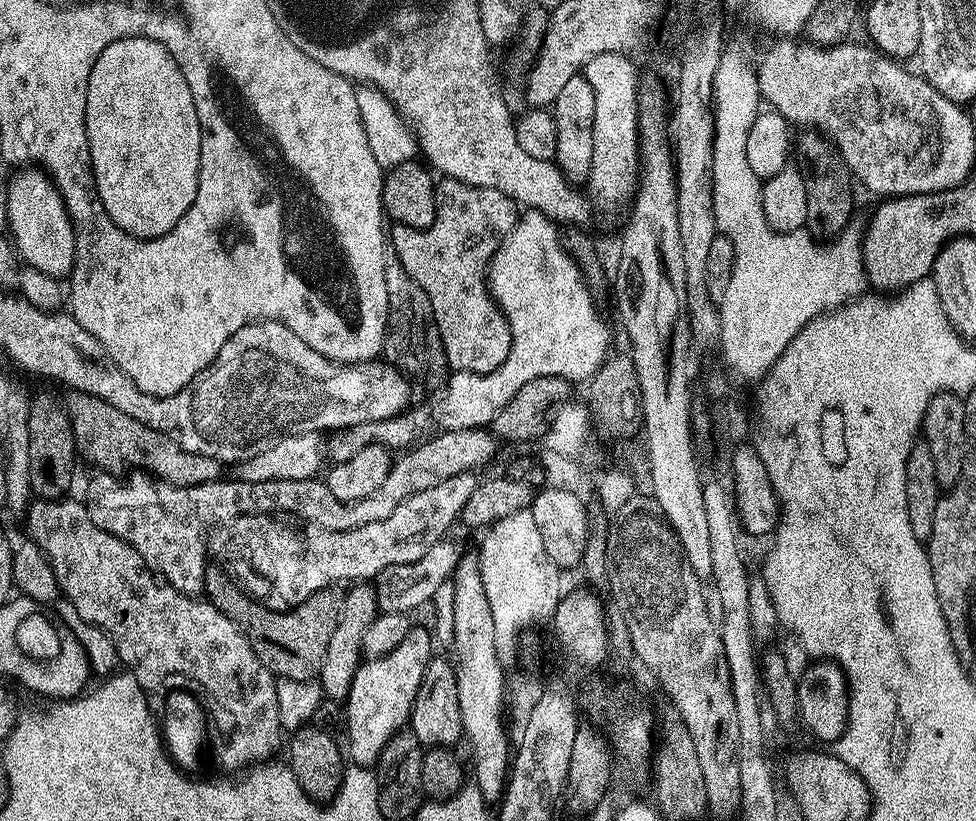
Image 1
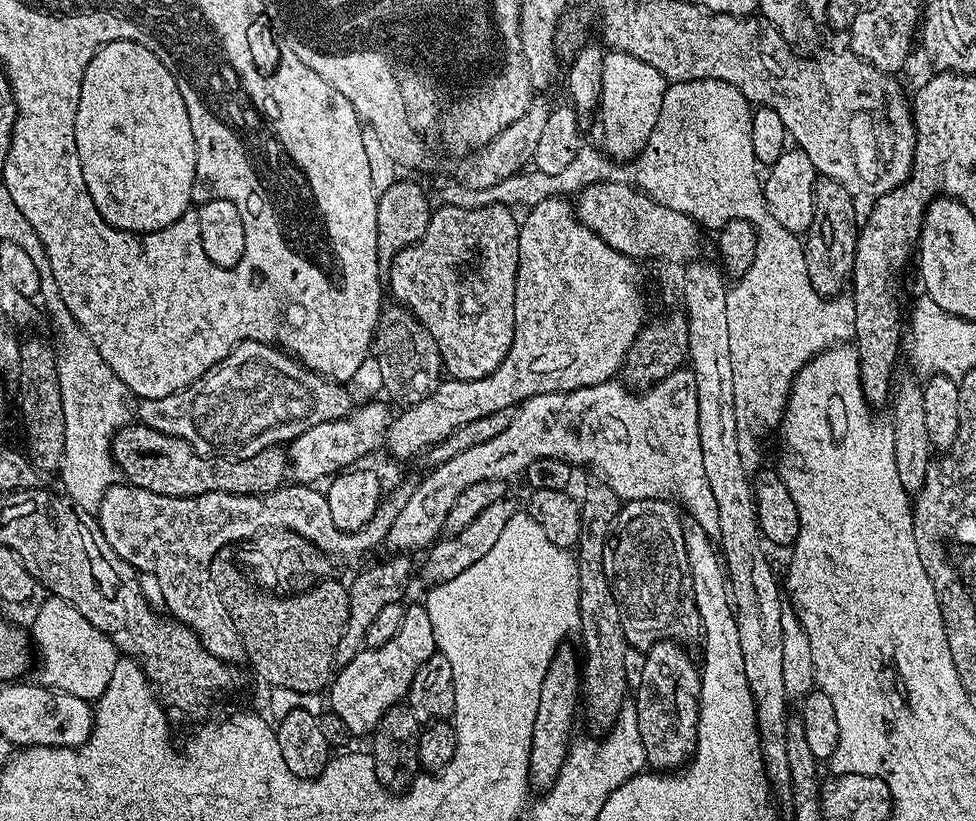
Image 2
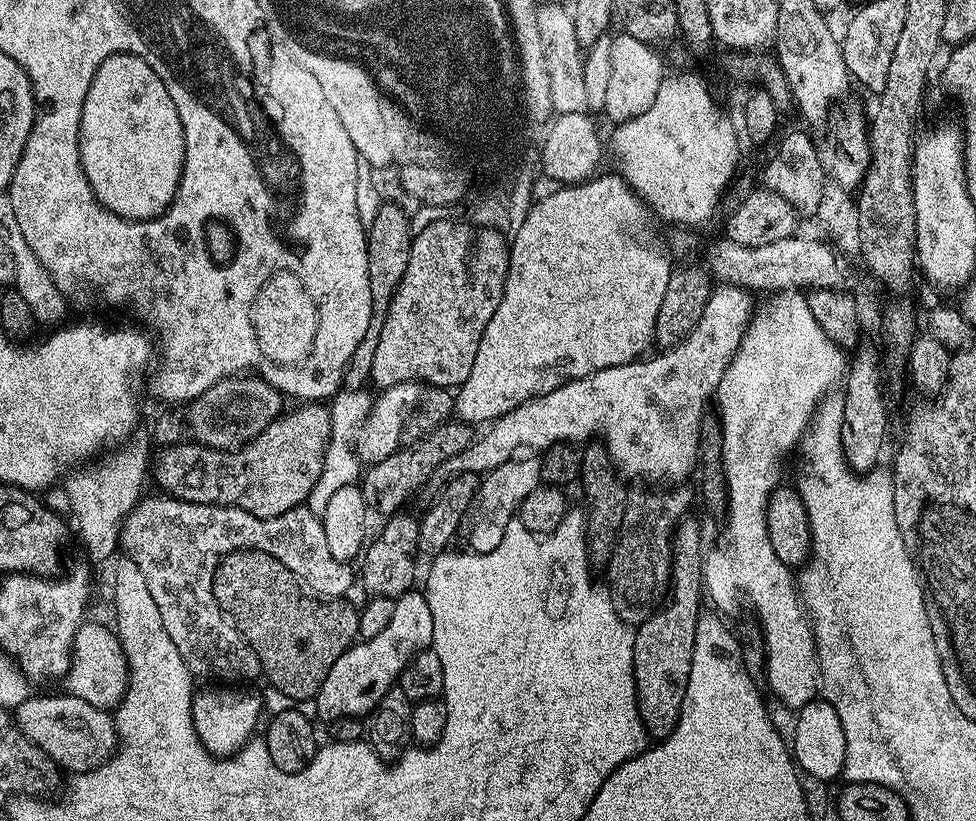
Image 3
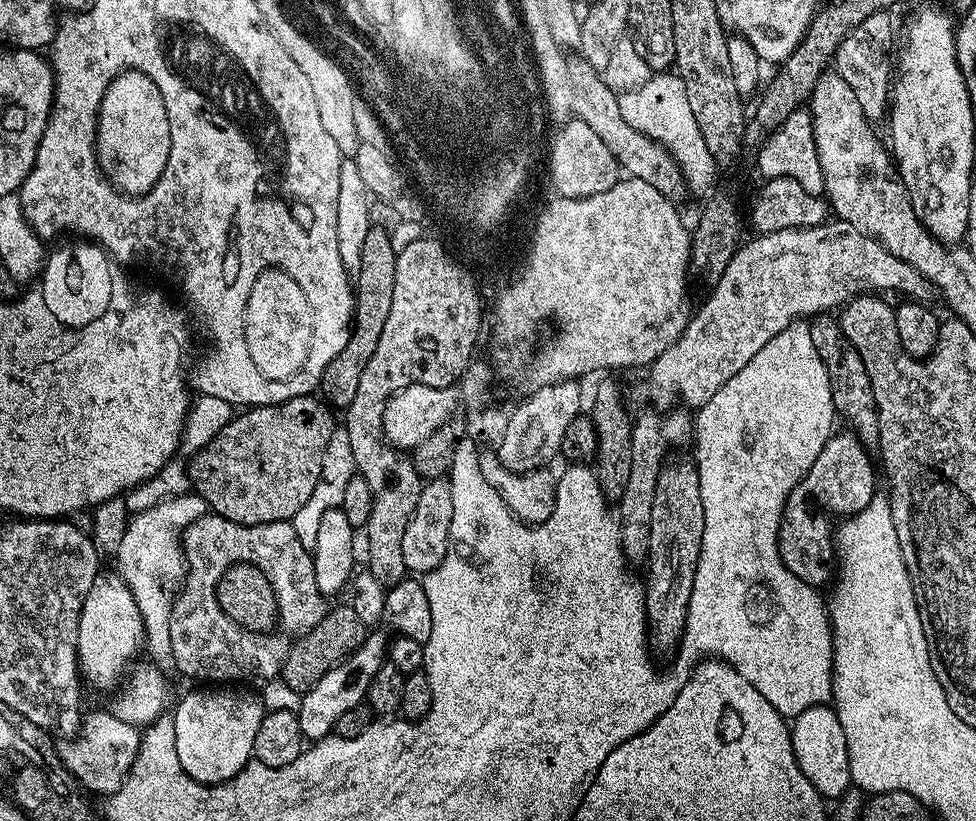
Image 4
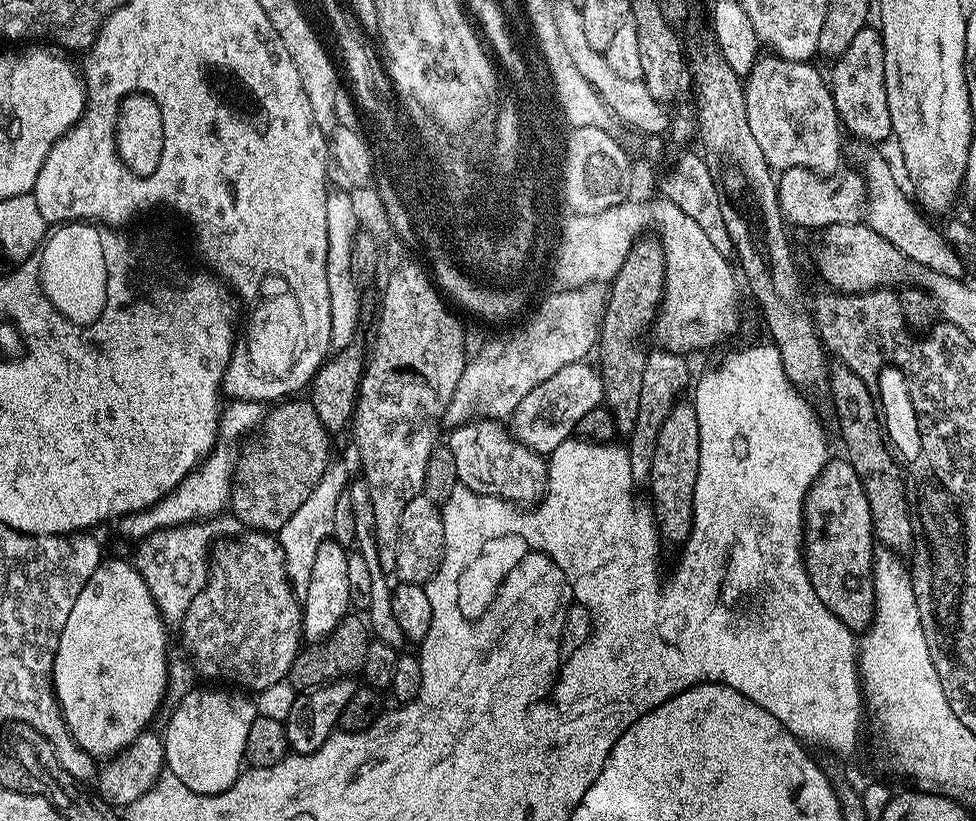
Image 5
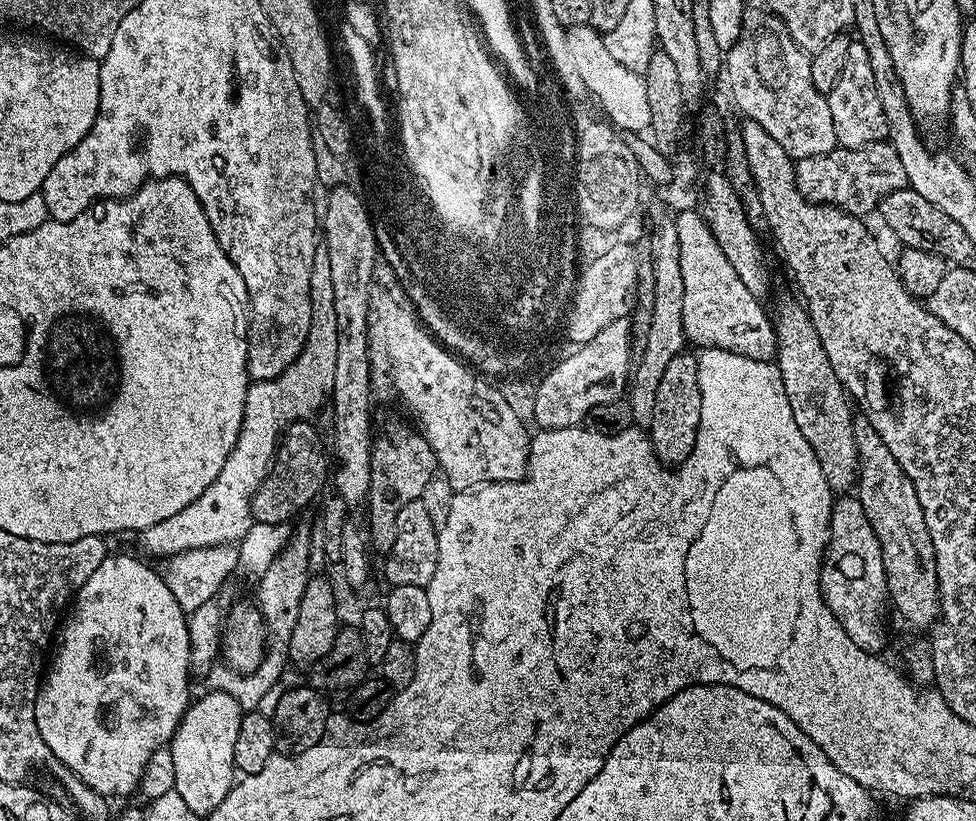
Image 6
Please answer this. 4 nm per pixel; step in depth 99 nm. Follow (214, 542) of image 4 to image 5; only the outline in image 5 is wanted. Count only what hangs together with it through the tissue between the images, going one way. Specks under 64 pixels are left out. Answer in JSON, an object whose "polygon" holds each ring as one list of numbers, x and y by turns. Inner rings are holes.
{"polygon":[[248,530,235,538,228,538,217,543,210,552,210,567,206,586,198,594,198,598,194,598,194,602,190,602,190,610,186,610,186,618,178,626,178,632,184,635,184,644,188,647,184,648,193,668,201,677,209,676,212,679,209,681,227,682,229,685,239,686,241,689,251,690,256,694,273,686,274,683,278,683,279,680,285,679,292,671,292,664,296,661,296,655,302,650,302,604,297,597,295,600,292,595,294,595,294,589,284,565,284,550,280,547,279,539,275,535]]}

